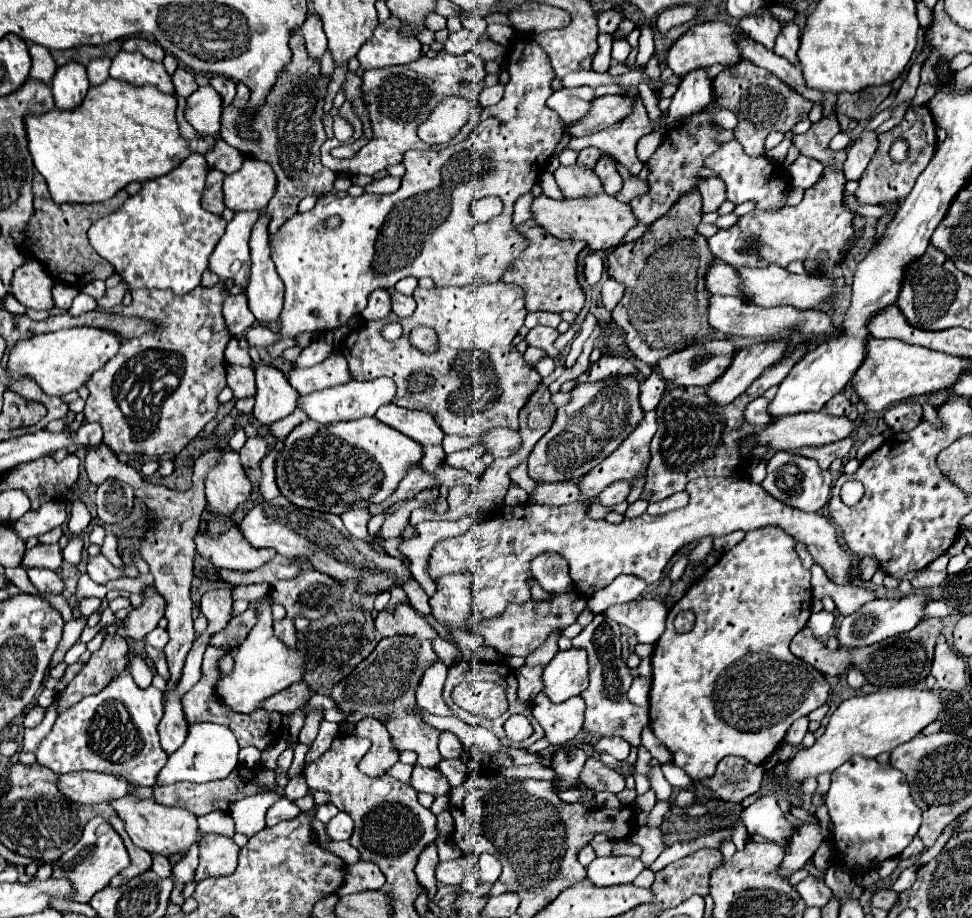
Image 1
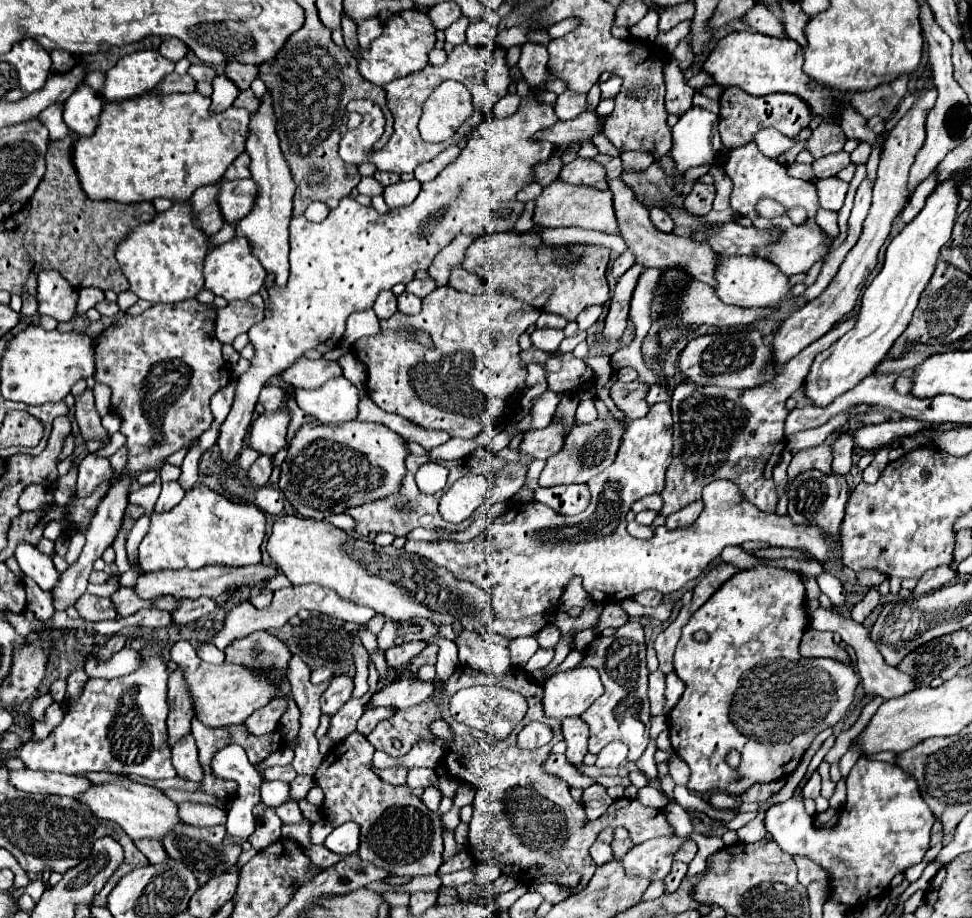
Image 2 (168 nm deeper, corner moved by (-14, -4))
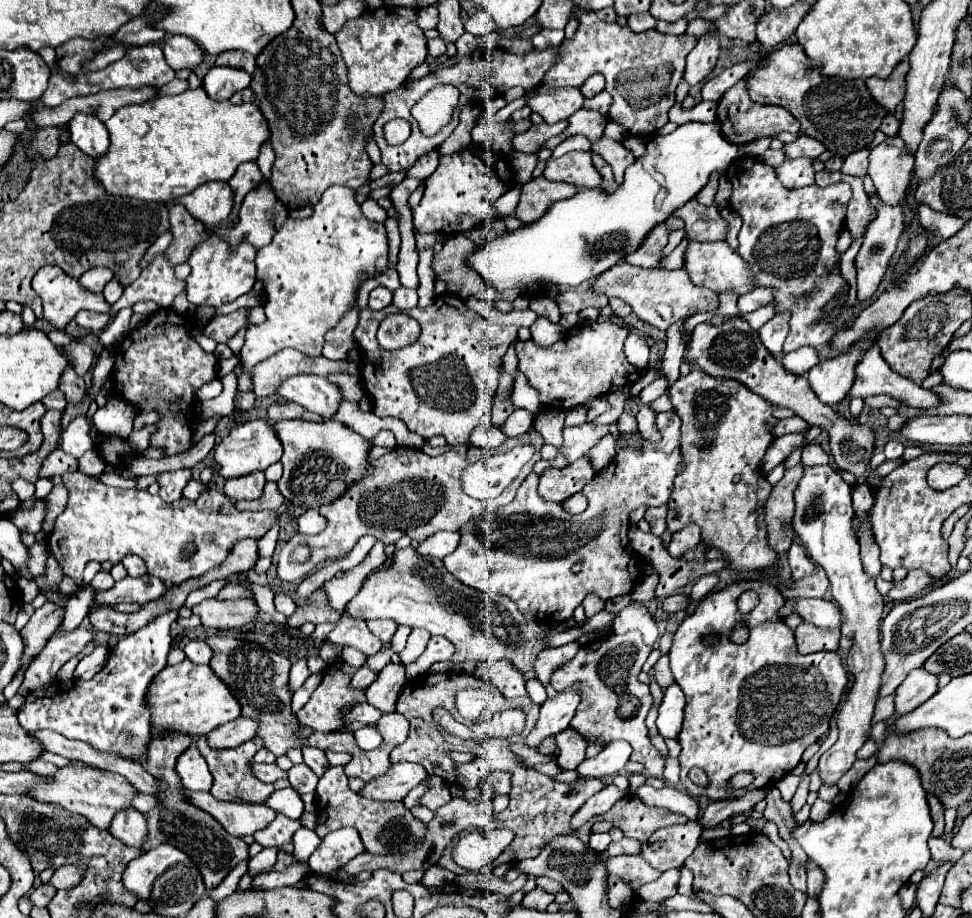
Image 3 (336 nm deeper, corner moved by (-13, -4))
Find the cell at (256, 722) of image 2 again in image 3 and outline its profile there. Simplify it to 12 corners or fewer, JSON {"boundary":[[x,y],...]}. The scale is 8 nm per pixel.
{"boundary":[[232,720],[206,734],[210,748],[236,748],[254,738],[258,724]]}

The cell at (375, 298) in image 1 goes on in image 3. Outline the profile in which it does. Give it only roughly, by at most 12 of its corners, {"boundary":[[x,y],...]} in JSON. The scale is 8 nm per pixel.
{"boundary":[[378,286],[370,292],[368,306],[382,310],[392,302],[392,290]]}

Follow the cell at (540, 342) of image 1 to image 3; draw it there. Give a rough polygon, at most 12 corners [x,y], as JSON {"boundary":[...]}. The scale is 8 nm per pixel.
{"boundary":[[538,318],[532,326],[532,340],[550,346],[566,332],[560,324]]}

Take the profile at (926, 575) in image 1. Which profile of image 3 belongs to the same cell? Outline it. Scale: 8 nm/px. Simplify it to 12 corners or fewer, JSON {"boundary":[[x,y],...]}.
{"boundary":[[910,570],[900,582],[892,580],[890,600],[906,600],[920,594],[930,576]]}

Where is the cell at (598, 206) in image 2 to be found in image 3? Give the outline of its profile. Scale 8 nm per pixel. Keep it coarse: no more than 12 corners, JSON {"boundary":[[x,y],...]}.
{"boundary":[[544,176],[522,186],[514,216],[532,222],[546,214],[554,200],[578,190]]}

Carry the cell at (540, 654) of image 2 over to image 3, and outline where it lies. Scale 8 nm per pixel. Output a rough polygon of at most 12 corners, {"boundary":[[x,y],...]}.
{"boundary":[[570,642],[560,648],[540,652],[534,672],[548,686],[554,664],[574,658],[580,644]]}

